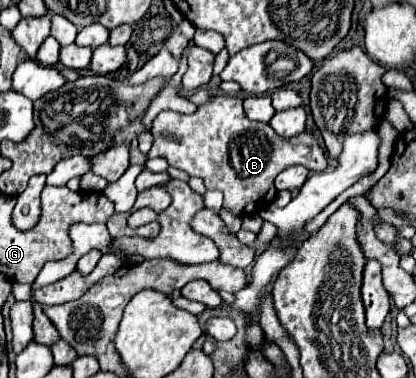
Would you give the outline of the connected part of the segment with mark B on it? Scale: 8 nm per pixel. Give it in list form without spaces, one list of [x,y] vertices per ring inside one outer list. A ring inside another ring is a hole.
[[[215,95],[199,105],[195,113],[181,115],[175,111],[161,111],[153,119],[155,143],[149,157],[165,157],[171,167],[185,171],[191,177],[203,179],[207,189],[217,189],[225,195],[225,207],[233,215],[257,213],[271,205],[275,197],[275,177],[291,167],[303,165],[313,173],[327,169],[327,157],[317,139],[309,133],[291,139],[275,135],[267,123],[251,121],[243,115],[243,99],[231,95]],[[163,131],[173,133],[179,141],[163,139]]]

